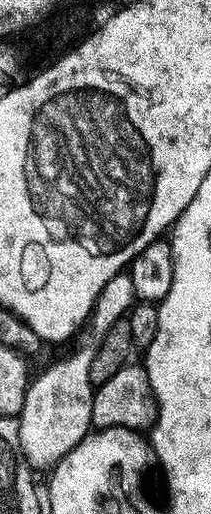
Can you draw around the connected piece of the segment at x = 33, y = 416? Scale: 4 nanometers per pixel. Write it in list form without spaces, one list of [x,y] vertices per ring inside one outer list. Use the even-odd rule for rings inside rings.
[[[130,272],[118,273],[97,295],[95,309],[87,319],[87,324],[79,330],[73,345],[77,348],[68,357],[55,361],[39,378],[32,380],[27,386],[23,409],[17,414],[19,434],[23,454],[27,462],[36,470],[46,470],[56,465],[62,457],[81,439],[92,432],[91,395],[93,386],[89,379],[89,367],[93,363],[93,355],[97,355],[97,347],[101,347],[101,339],[109,331],[113,323],[124,320],[128,316],[137,298],[133,291],[133,279]]]

